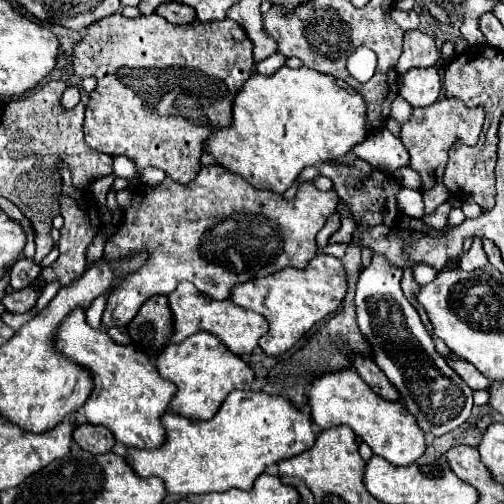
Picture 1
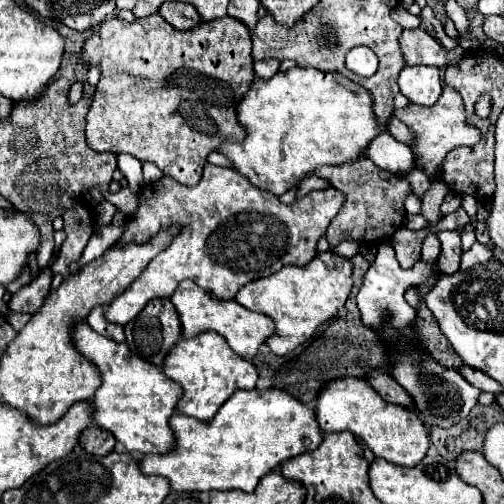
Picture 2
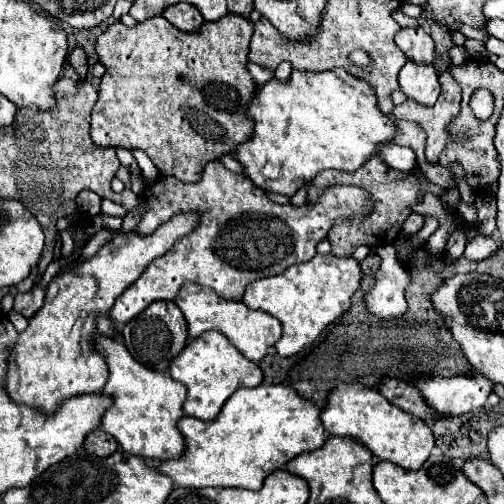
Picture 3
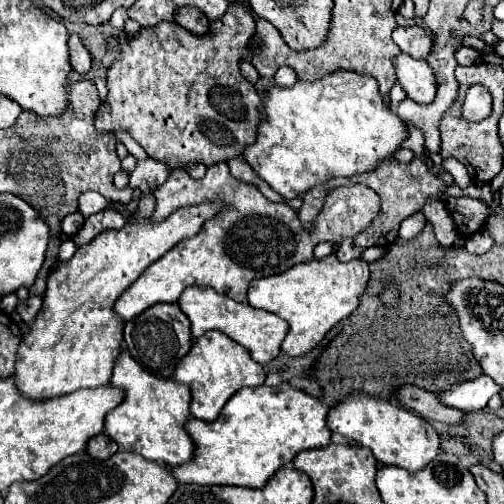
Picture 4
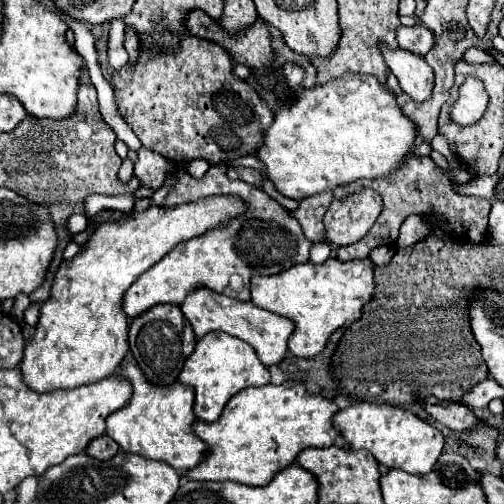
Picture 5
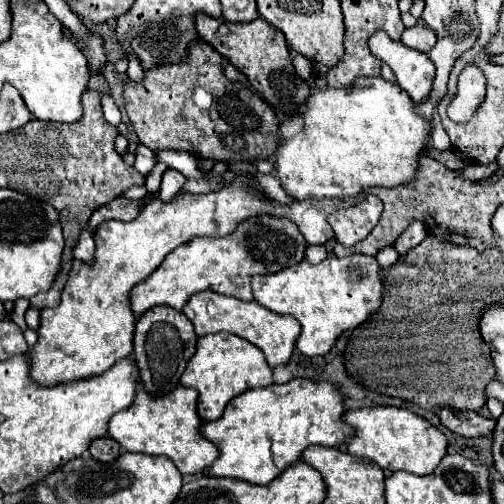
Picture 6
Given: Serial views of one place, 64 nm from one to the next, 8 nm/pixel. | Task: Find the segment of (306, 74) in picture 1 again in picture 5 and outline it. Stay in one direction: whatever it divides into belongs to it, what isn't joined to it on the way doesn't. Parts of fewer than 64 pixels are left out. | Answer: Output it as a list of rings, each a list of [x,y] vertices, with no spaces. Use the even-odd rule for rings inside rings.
[[[348,72],[336,80],[330,80],[328,84],[296,90],[292,96],[288,96],[288,100],[276,100],[274,122],[264,132],[262,146],[254,156],[264,164],[262,174],[282,196],[302,200],[360,178],[372,180],[386,176],[408,156],[416,136],[416,126],[402,114],[394,94],[390,94],[386,86],[382,86],[374,76]]]

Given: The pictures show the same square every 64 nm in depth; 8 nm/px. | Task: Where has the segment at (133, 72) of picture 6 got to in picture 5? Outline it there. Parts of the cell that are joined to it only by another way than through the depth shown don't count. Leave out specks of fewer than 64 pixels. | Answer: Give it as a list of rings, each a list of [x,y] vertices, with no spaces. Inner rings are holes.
[[[127,27],[125,30],[125,42],[124,47],[126,48],[126,51],[129,55],[130,64],[134,64],[136,60],[138,59],[139,52],[139,40],[138,40],[138,34],[132,27]]]

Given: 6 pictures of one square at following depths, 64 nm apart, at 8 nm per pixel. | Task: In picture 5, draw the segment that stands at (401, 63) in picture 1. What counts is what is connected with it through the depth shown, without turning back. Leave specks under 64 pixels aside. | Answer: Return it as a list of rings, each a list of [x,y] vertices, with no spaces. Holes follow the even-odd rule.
[[[416,24],[412,28],[402,26],[398,30],[398,46],[402,50],[408,50],[408,52],[418,54],[418,56],[424,56],[432,48],[432,44],[434,44],[434,34],[428,28],[420,26],[420,24]],[[475,47],[466,50],[463,59],[468,63],[488,63],[493,64],[496,60],[489,53]]]

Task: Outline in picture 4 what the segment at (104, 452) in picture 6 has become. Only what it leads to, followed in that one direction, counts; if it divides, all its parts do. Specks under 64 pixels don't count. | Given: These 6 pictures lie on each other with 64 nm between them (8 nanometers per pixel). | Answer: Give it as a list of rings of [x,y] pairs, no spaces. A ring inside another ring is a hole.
[[[98,434],[98,436],[94,436],[92,440],[88,440],[86,450],[88,450],[90,456],[100,458],[100,460],[106,460],[106,458],[110,458],[110,456],[118,450],[118,444],[116,444],[110,436]]]

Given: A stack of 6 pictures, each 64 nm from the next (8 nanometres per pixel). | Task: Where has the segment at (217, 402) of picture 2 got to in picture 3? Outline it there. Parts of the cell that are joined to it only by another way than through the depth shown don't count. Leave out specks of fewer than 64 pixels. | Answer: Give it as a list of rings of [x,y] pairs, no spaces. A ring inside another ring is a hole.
[[[204,332],[202,336],[188,340],[180,356],[172,360],[168,372],[188,388],[184,414],[200,420],[212,420],[238,388],[256,388],[262,382],[262,370],[258,364],[244,358],[220,332]]]

